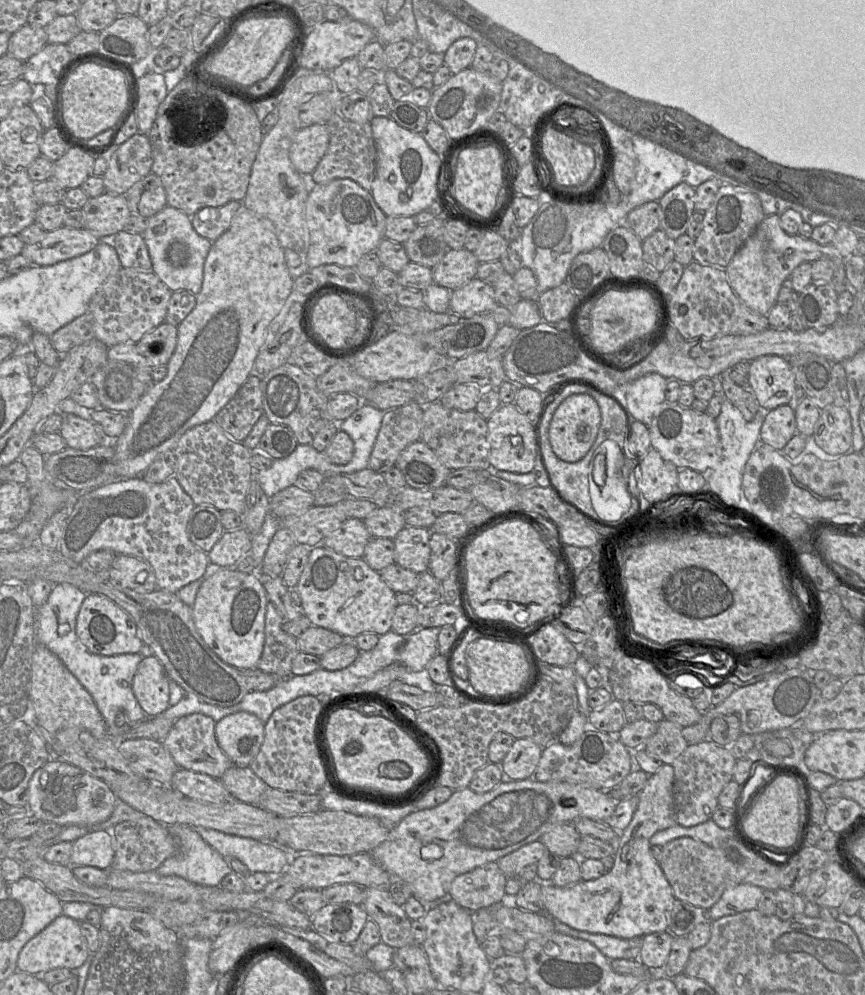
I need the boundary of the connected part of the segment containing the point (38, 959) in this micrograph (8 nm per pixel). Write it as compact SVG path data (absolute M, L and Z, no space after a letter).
M61 915L29 940L21 949L17 961L17 971L35 976L41 976L56 968L76 971L84 964L89 955L90 950L85 937L82 935L80 922Z

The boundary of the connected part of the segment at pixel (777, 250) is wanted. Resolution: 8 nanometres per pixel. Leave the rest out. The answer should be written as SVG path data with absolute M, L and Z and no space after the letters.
M766 216L753 234L735 253L725 268L728 282L740 300L754 312L765 315L777 303L778 293L792 271L805 262L829 260L834 267L831 284L839 293L846 290L845 259L832 245L821 245L811 238L787 234L780 225L780 216Z

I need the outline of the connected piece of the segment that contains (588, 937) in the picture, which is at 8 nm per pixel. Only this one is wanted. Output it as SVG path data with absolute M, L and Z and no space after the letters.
M554 920L554 924L556 932L590 942L597 947L605 955L605 957L608 958L608 960L622 959L624 957L624 952L628 947L628 940L626 939L608 936L605 934L594 934L579 931L558 920Z

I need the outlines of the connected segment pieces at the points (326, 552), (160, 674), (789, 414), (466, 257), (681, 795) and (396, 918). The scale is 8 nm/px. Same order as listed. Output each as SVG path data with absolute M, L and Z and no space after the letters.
M317 545L310 549L308 561L294 588L301 597L301 608L310 623L354 639L362 633L378 636L391 630L397 607L396 593L363 558L352 558Z
M156 656L141 660L131 685L139 705L149 717L160 715L170 706L169 681Z
M784 404L766 412L760 430L760 443L782 451L796 433L795 411Z
M466 249L449 250L438 265L432 268L433 283L449 290L456 290L476 278L479 261L473 251Z
M704 739L689 745L672 763L674 768L673 801L675 819L678 825L691 827L712 818L719 807L718 797L723 788L732 780L735 757L728 747Z
M386 888L365 889L362 903L368 919L373 920L380 931L381 942L394 948L415 945L410 920L403 907L394 902Z

